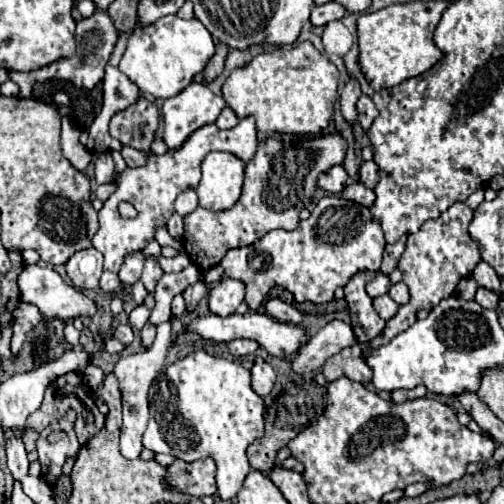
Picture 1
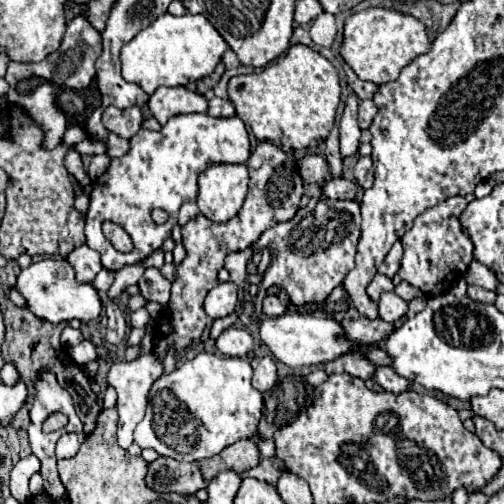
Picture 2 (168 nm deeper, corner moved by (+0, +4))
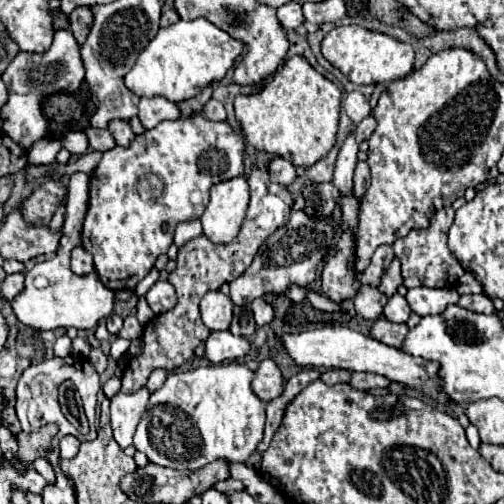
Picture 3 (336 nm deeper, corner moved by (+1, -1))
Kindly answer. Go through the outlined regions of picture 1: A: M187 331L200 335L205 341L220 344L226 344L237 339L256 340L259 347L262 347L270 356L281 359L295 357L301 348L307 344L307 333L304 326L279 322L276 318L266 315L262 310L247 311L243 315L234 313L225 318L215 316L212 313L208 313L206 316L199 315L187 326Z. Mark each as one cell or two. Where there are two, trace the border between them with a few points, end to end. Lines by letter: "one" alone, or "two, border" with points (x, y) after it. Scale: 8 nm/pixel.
A: one

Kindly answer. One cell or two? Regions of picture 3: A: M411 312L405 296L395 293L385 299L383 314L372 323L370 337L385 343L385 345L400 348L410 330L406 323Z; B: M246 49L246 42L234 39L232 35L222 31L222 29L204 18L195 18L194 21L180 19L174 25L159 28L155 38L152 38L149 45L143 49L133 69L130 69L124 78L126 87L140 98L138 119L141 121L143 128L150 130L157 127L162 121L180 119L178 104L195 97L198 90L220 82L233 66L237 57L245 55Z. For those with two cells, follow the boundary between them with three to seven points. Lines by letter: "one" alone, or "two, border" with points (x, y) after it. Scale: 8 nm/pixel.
A: two, border (381, 316), (388, 320), (405, 324)
B: two, border (140, 98), (143, 96), (162, 96), (177, 104)

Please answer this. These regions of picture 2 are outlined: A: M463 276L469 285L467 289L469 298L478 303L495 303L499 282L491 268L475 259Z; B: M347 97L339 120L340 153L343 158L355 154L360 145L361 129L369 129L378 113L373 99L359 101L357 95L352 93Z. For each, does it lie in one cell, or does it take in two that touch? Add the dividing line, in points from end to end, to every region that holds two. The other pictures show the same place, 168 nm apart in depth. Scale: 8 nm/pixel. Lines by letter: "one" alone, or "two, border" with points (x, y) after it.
A: two, border (469, 285), (479, 285), (496, 293)
B: two, border (359, 101), (356, 118), (361, 128)

